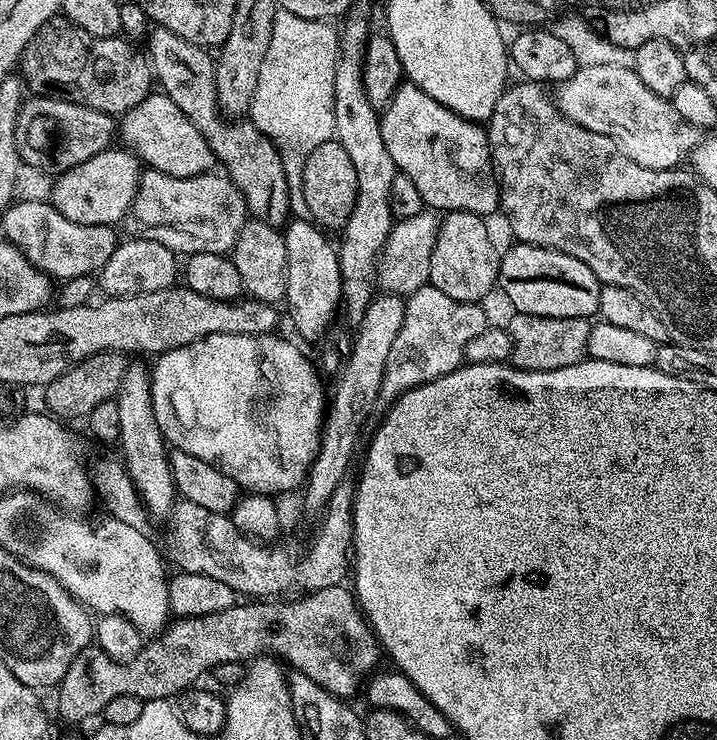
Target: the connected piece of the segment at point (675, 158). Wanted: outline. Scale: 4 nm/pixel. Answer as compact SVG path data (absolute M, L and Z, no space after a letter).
M584 66L577 67L574 75L566 82L558 85L554 92L556 105L560 112L574 123L581 124L586 130L594 130L594 134L606 134L615 144L631 156L638 166L646 166L650 170L666 170L676 168L689 159L692 151L701 144L701 129L695 128L678 110L674 110L671 99L659 96L646 86L636 73L635 68L627 69L619 66Z

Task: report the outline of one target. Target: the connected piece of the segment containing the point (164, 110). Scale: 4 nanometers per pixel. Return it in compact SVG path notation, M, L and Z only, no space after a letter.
M153 92L147 99L138 102L138 106L123 113L118 124L118 136L123 147L133 152L147 167L171 177L207 175L217 163L202 133L163 92Z

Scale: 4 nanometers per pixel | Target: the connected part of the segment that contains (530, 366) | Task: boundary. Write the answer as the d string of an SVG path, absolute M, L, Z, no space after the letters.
M516 312L506 321L512 339L511 365L522 370L558 370L562 366L574 366L588 356L588 343L593 321L588 318L546 318L525 312Z

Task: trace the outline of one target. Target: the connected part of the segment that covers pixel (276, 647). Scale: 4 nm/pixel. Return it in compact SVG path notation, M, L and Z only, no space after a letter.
M339 584L326 586L326 590L309 592L299 598L281 602L276 598L264 598L259 602L238 602L230 610L222 610L209 616L185 616L176 618L155 638L149 639L139 654L128 661L113 660L99 645L91 644L75 656L69 670L63 676L58 694L58 712L66 722L82 722L89 716L103 713L107 703L118 697L138 697L139 700L172 700L197 683L199 676L206 677L220 663L251 661L253 658L281 658L285 656L295 671L314 678L330 694L352 698L356 687L365 683L369 674L377 671L382 649L376 633L365 618L353 589Z

